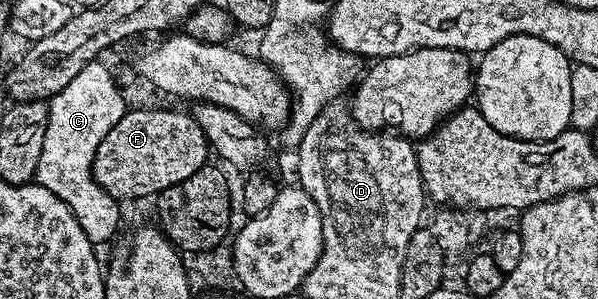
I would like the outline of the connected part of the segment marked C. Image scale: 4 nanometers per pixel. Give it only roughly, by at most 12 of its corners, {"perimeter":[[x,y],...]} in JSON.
{"perimeter":[[86,64],[51,97],[35,180],[102,246],[121,204],[93,178],[125,111],[110,70]]}

